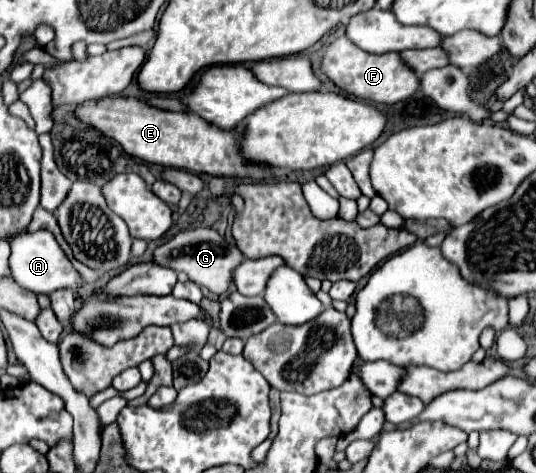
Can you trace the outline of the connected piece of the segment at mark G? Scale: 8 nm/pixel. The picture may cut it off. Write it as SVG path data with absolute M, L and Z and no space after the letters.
M194 228L194 230L184 230L170 238L168 242L160 244L154 250L154 262L172 270L184 272L192 282L198 286L206 286L210 292L216 296L222 296L228 292L232 284L232 272L238 262L242 262L246 256L238 250L236 244L228 244L216 230L212 228Z

